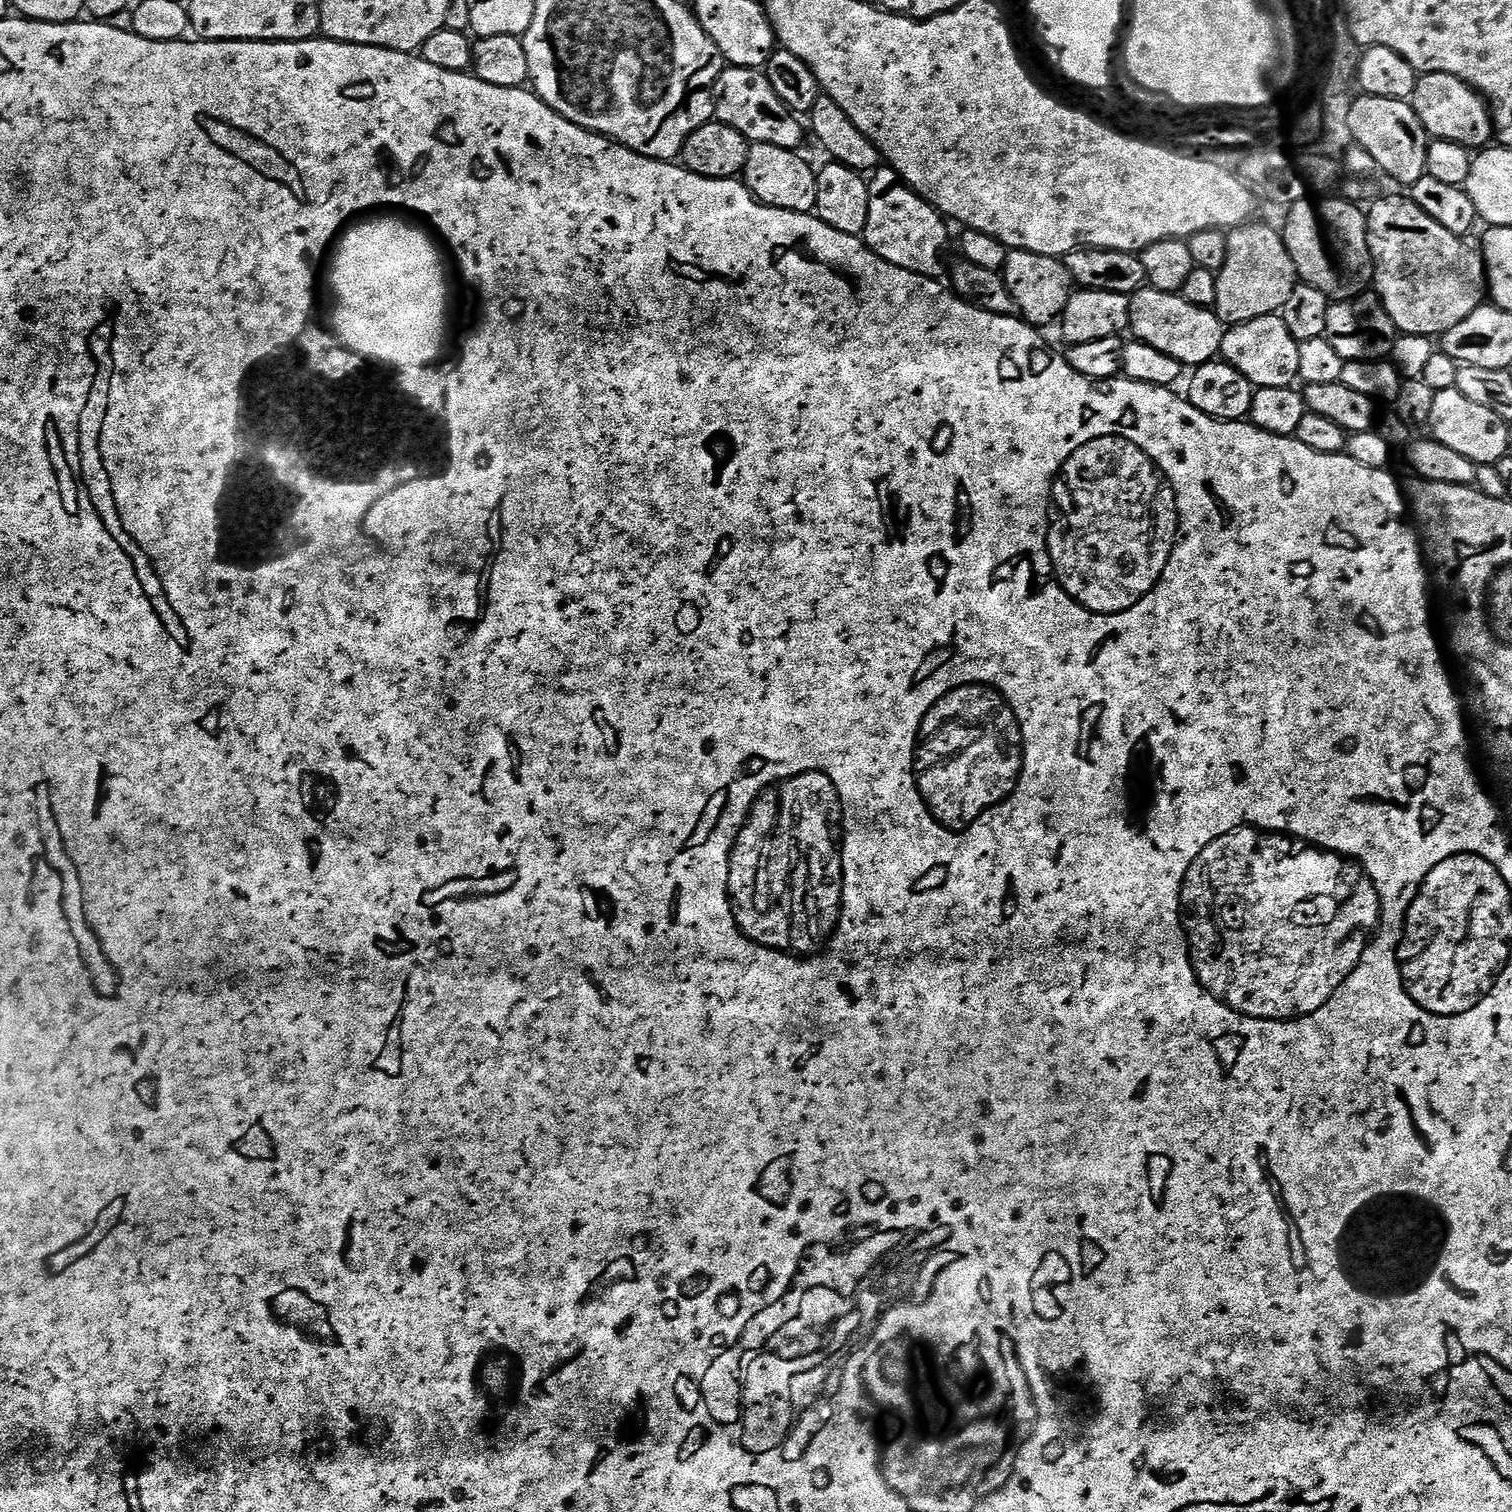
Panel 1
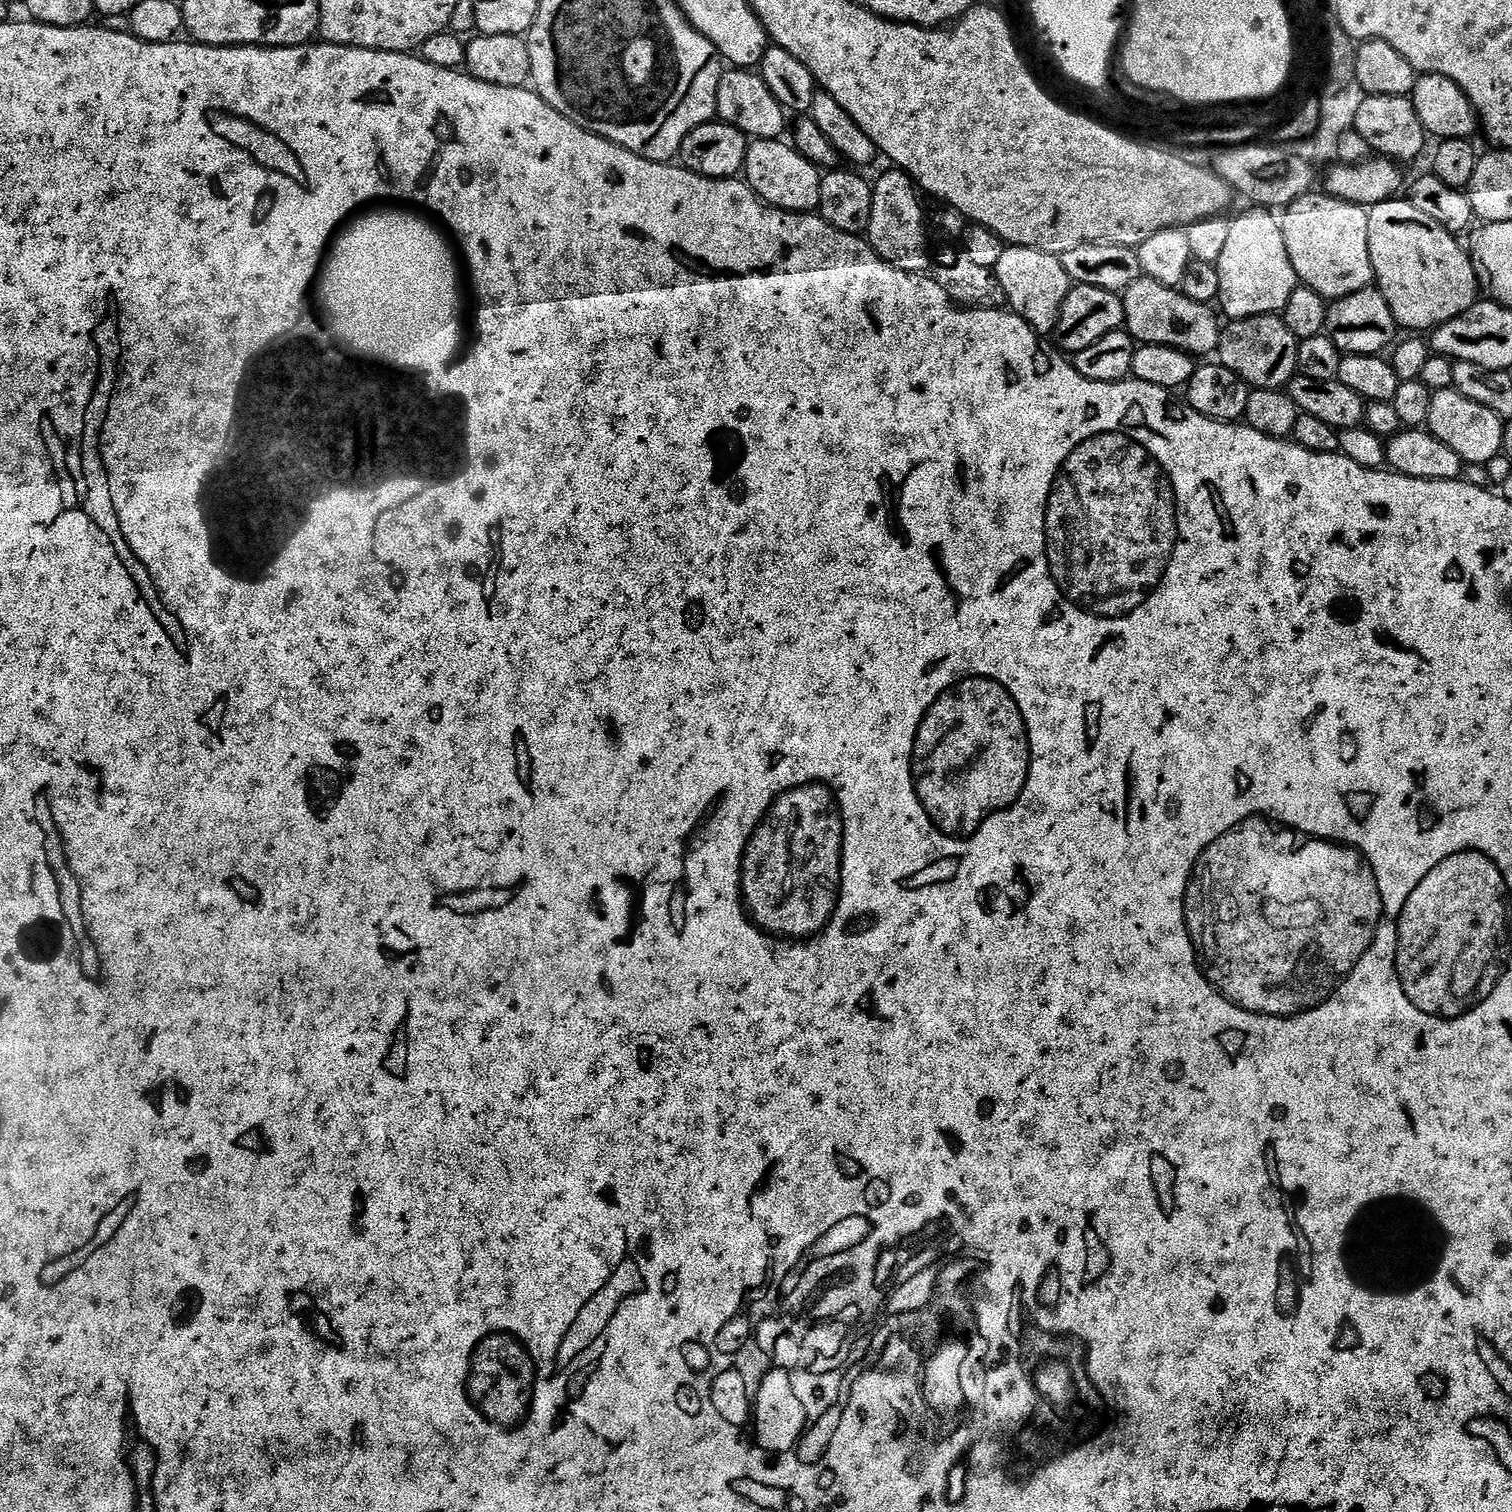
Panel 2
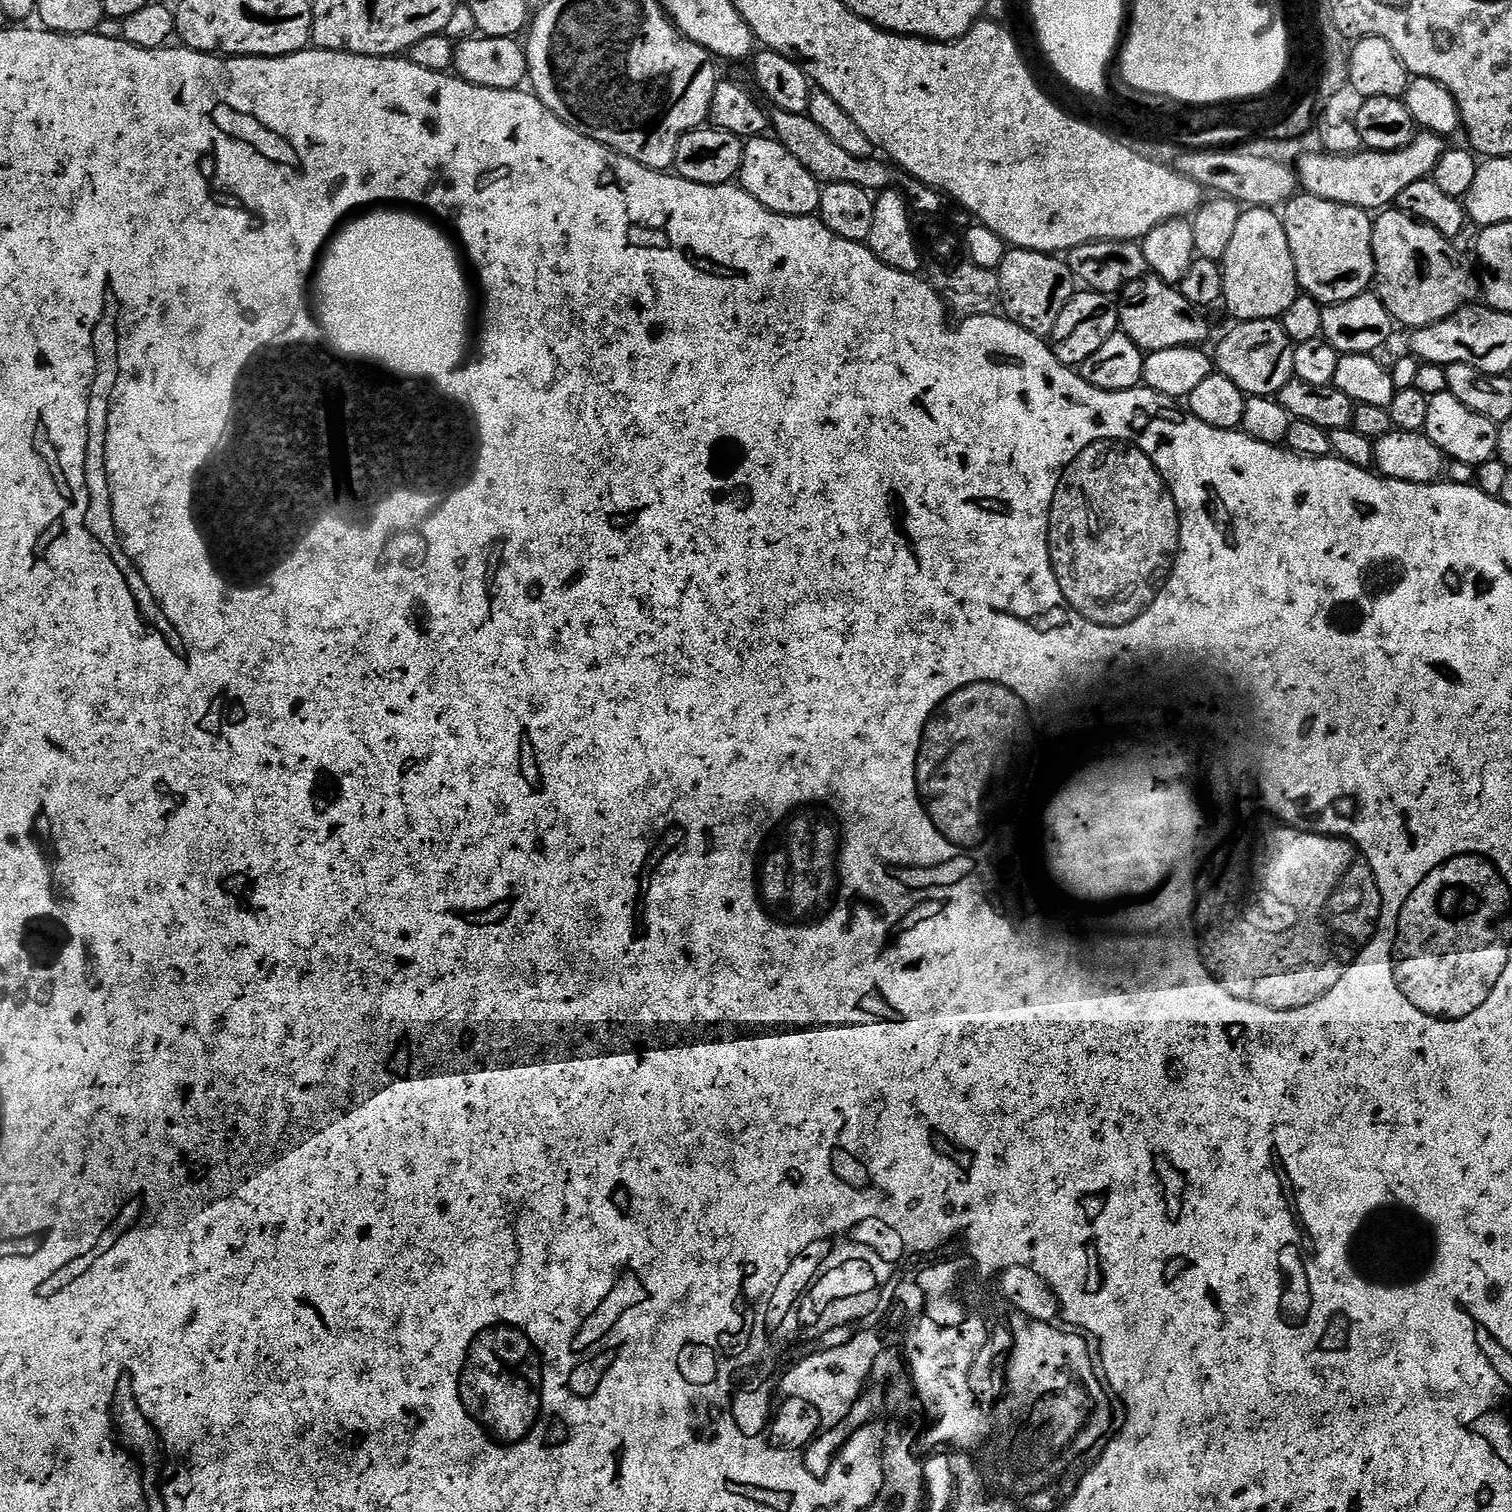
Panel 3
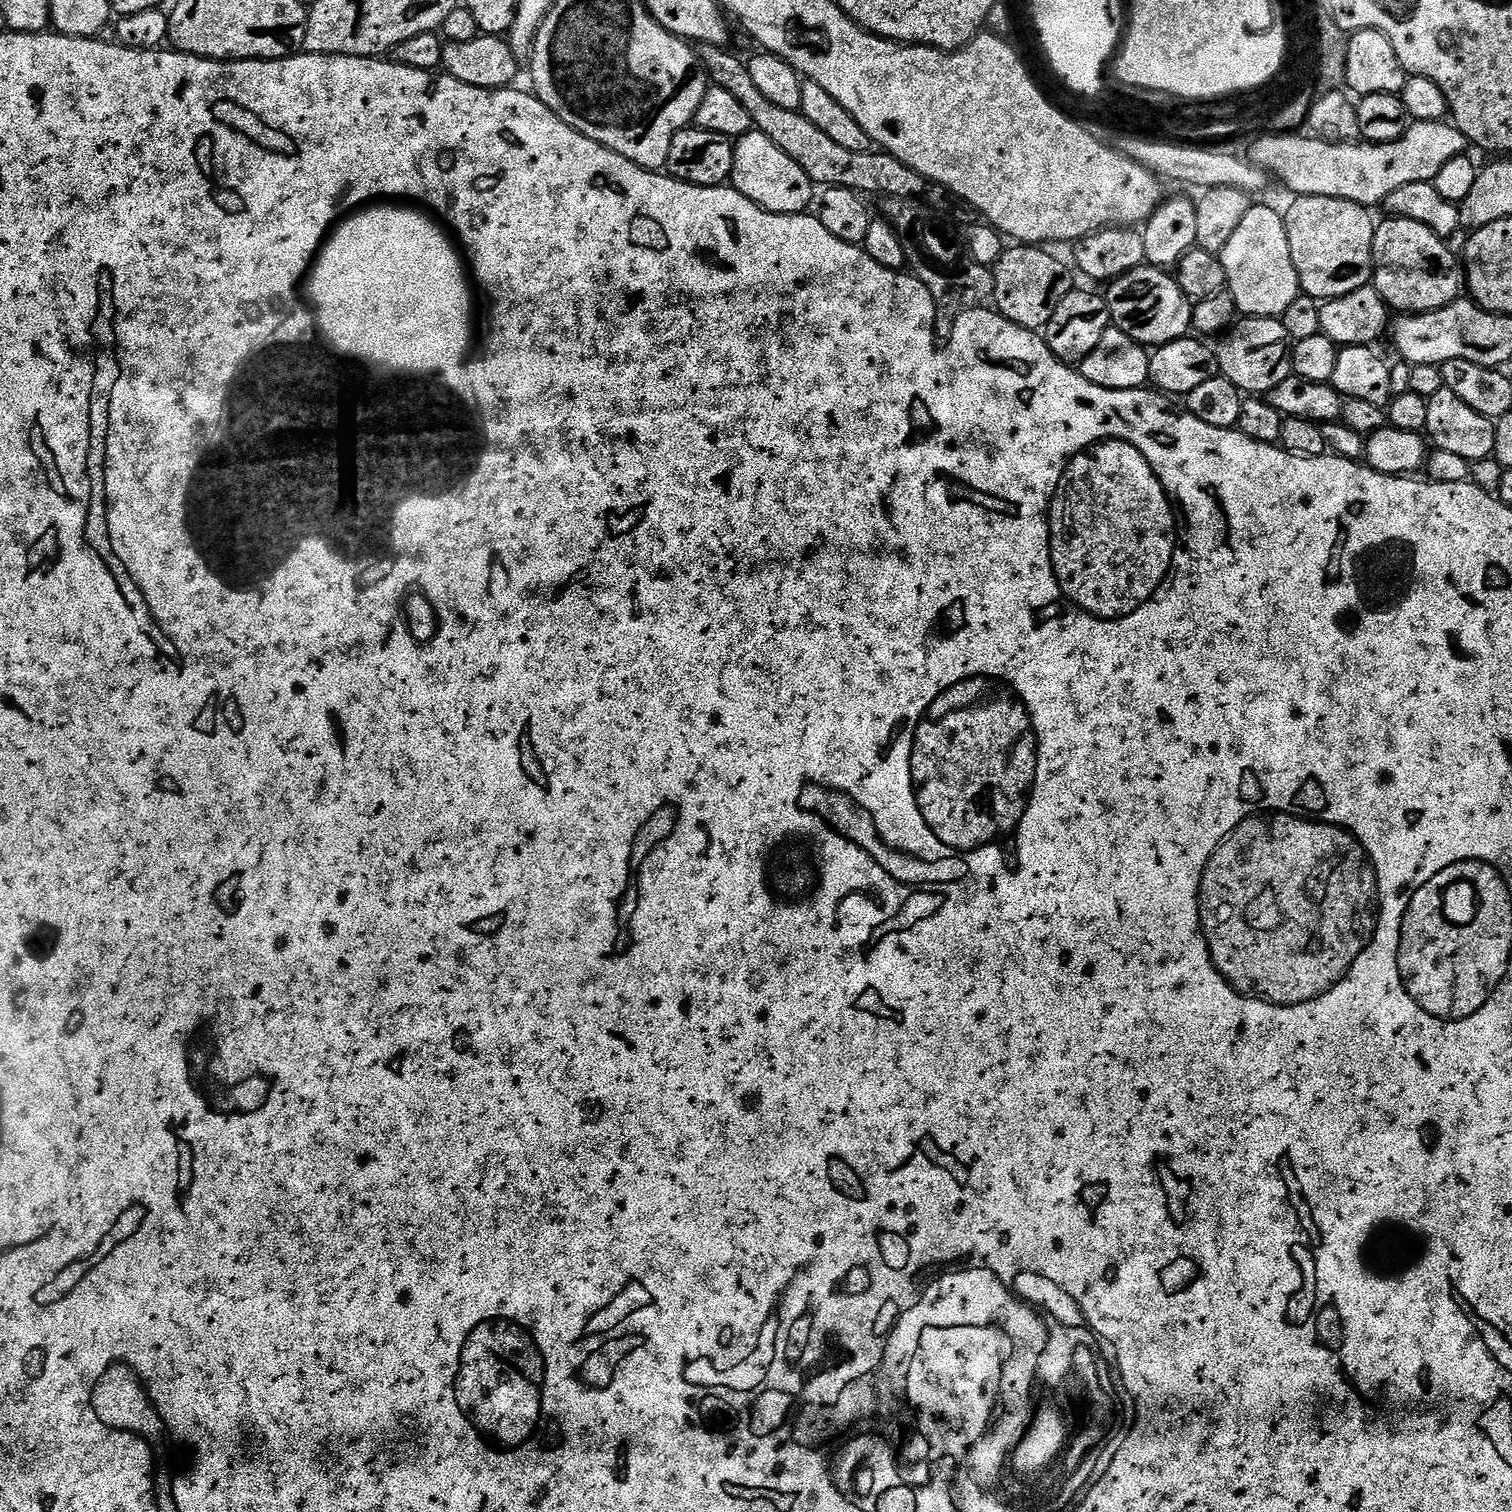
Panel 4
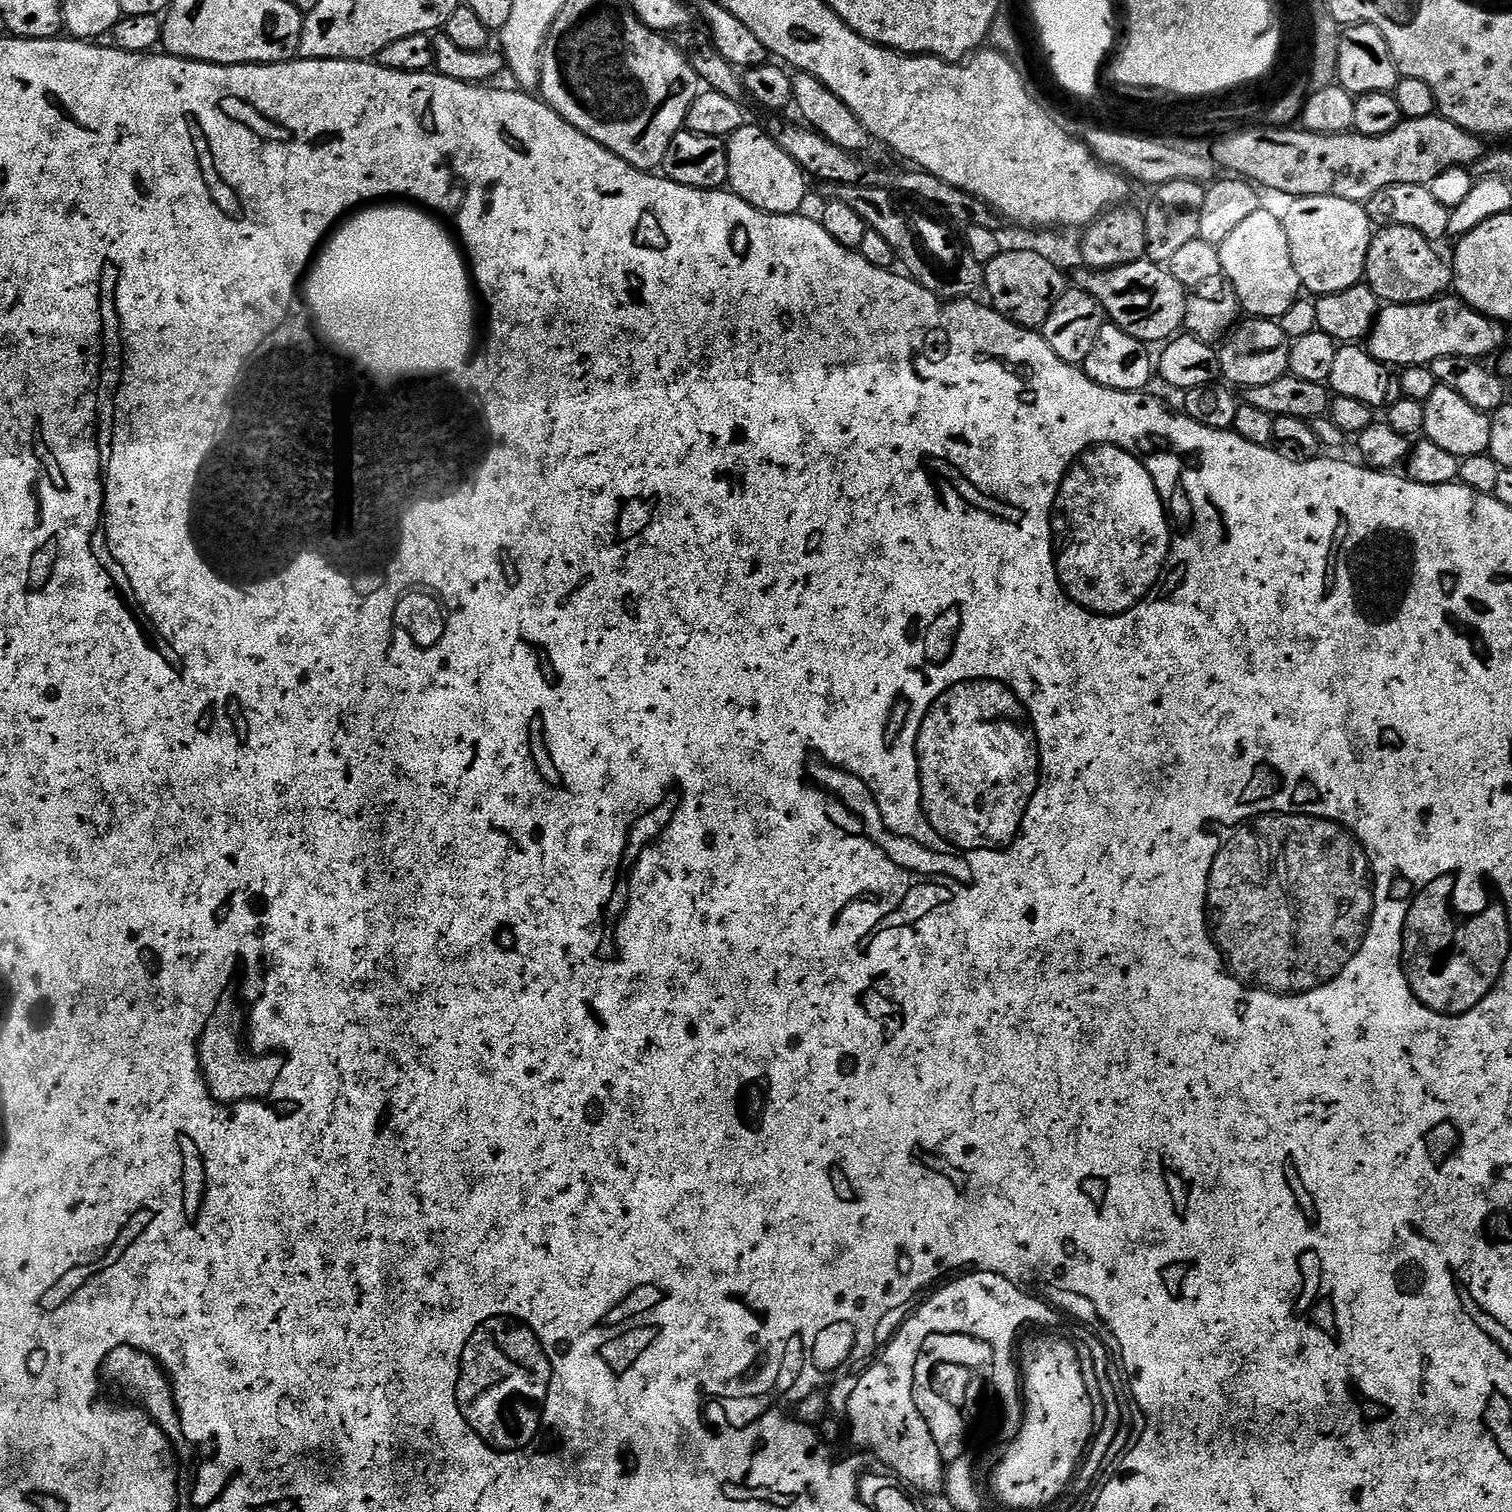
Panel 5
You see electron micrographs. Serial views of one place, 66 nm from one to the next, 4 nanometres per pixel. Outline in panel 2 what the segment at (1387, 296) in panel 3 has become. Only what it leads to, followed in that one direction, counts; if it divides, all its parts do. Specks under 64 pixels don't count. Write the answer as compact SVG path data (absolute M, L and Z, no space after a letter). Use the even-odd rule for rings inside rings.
M1400 199L1384 200L1368 208L1372 274L1375 287L1386 298L1397 325L1424 334L1458 318L1478 303L1481 295L1480 284L1476 281L1478 268L1453 233L1438 226L1434 218L1422 214L1411 199Z

